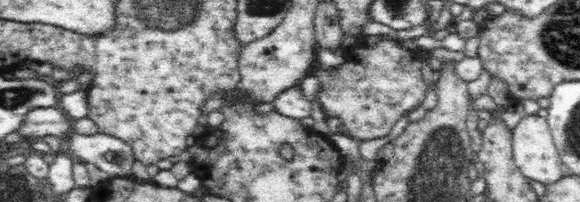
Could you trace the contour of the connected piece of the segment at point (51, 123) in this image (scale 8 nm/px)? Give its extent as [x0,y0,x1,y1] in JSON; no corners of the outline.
[18,106,72,140]

